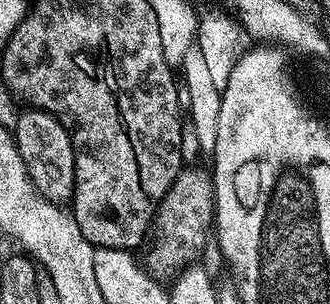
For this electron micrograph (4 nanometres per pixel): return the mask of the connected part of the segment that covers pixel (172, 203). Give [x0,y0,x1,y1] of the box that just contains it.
[138,166,216,284]

